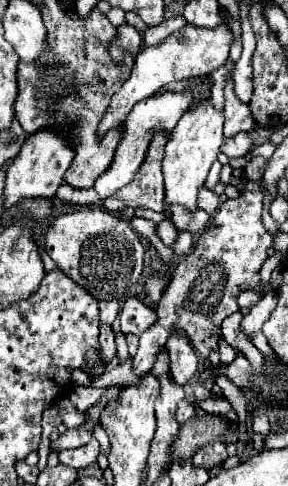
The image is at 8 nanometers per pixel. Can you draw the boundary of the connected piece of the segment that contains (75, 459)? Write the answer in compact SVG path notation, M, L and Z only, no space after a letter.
M91 438L89 444L85 444L77 450L59 452L59 462L65 466L71 466L75 470L81 470L81 468L87 468L89 464L93 464L97 460L97 454L99 454L99 444L97 444L97 440Z

